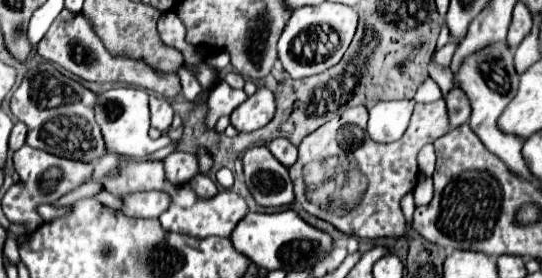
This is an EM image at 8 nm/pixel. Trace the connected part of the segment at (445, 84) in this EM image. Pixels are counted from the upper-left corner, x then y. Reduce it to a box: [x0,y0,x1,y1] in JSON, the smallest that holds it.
[428,57,455,96]

